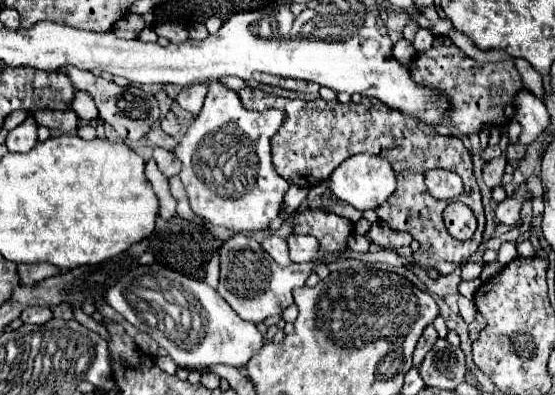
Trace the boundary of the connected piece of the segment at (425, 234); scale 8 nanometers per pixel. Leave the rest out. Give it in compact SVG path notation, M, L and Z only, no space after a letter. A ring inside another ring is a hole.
M252 87L240 89L238 97L250 111L282 109L284 113L288 113L284 125L280 125L280 129L272 137L272 161L276 171L292 185L308 187L308 183L322 183L342 161L352 155L368 153L388 159L396 173L396 191L392 193L392 197L388 197L388 201L384 201L384 205L376 207L376 215L390 229L408 231L420 243L420 249L414 253L416 267L434 269L442 275L448 275L458 265L466 263L468 257L478 249L484 231L484 209L478 183L472 173L472 155L470 151L466 151L462 139L436 135L428 125L420 125L420 121L404 117L404 113L400 113L398 109L388 109L388 105L376 101L374 97L366 97L360 103L340 103L324 99L304 101L276 97ZM434 167L454 171L462 177L464 193L458 195L458 201L468 205L478 219L478 229L468 241L450 237L442 221L442 211L446 209L448 201L436 201L426 191L424 173Z

